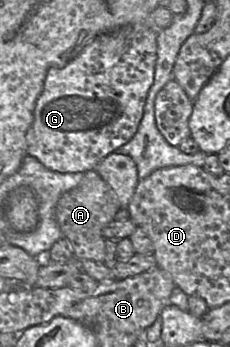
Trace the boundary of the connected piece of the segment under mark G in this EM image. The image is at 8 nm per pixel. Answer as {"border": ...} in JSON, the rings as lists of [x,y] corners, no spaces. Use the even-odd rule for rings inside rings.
{"border":[[[129,24],[96,37],[67,65],[50,68],[36,101],[34,121],[26,135],[28,155],[55,172],[87,172],[129,142],[138,129],[147,94],[154,82],[157,34],[153,26]]]}

